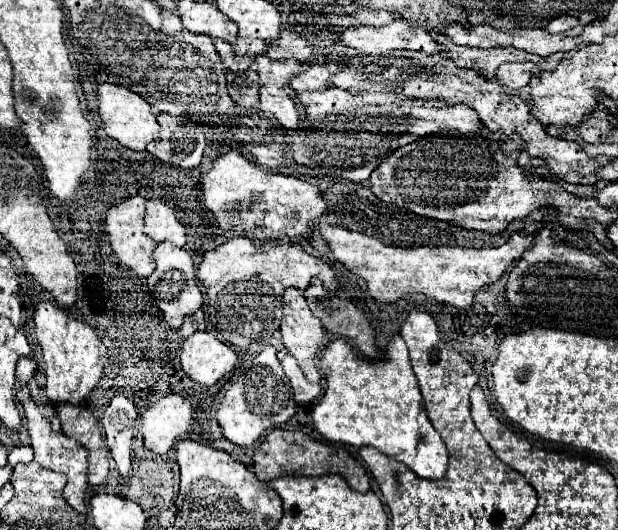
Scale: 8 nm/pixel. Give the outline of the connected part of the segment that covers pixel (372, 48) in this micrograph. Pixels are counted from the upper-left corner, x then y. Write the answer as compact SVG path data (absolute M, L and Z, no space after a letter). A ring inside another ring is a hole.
M405 21L383 26L353 24L342 32L341 41L371 55L383 55L393 49L415 49L423 53L441 53L445 49L429 31L407 27Z

